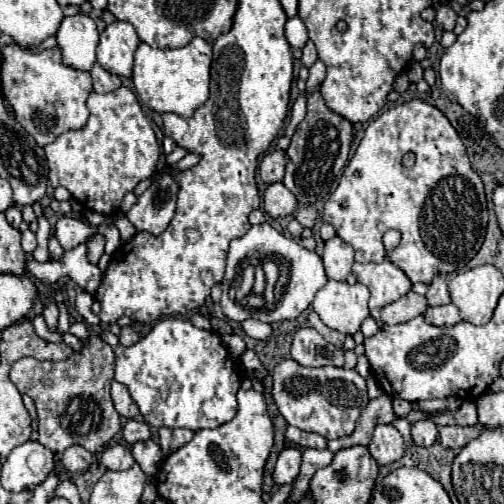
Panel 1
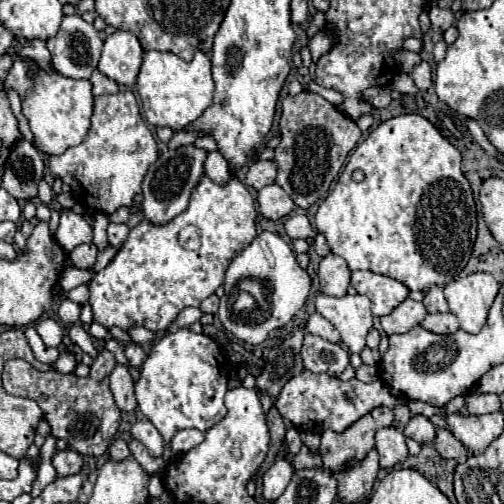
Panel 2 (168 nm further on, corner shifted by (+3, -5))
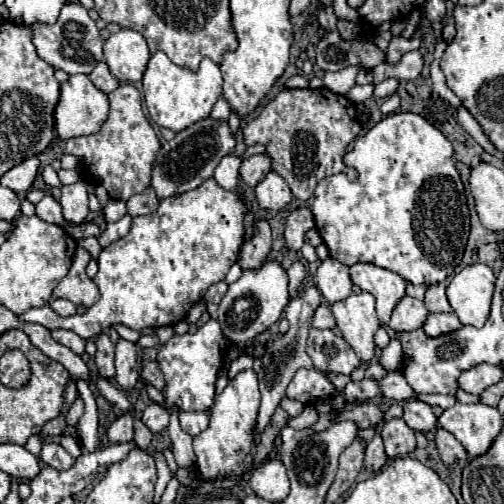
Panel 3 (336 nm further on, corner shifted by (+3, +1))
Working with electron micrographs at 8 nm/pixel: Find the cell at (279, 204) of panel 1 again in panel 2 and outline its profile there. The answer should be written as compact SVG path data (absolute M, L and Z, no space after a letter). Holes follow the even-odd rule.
M269 184L269 186L261 188L257 194L257 204L259 204L261 216L269 218L273 222L287 216L295 208L289 194L285 194L285 190L281 190L281 186L277 186L277 184Z

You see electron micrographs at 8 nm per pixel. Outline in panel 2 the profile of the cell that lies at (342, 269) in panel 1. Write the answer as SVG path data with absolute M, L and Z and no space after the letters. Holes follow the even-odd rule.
M329 252L321 260L321 264L317 268L317 276L319 276L319 284L321 284L323 294L329 294L329 296L347 294L351 270L349 270L347 262L341 256Z

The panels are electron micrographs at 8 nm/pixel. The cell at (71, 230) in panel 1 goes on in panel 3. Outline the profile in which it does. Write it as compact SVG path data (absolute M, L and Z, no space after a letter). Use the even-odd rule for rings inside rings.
M83 180L71 184L71 186L63 186L61 188L61 200L59 200L61 208L63 208L63 216L71 222L85 222L89 208L87 208L87 186Z

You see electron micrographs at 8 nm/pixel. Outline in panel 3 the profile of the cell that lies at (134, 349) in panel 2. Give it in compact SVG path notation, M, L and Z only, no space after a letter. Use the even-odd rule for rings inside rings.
M147 362L143 366L141 376L143 376L143 380L147 380L147 384L151 384L153 388L157 388L159 392L165 390L165 378L161 376L161 370L157 368L157 362Z

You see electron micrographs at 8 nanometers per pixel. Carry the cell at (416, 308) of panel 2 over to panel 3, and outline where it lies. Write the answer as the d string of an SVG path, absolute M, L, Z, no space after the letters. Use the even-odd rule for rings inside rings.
M405 296L401 298L401 302L395 306L391 320L389 320L389 328L393 328L395 332L411 332L417 330L425 324L427 320L427 308L421 300Z

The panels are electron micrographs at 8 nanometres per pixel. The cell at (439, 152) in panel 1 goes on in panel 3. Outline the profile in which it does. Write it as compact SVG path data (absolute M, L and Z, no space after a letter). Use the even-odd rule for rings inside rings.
M401 112L401 114L389 114L385 116L381 122L377 122L365 136L361 136L353 150L349 150L343 156L343 162L347 168L353 168L357 172L357 180L351 182L347 178L345 172L341 174L333 174L327 176L325 180L319 180L317 188L315 188L315 202L313 202L313 218L315 218L315 228L319 232L319 236L323 238L325 246L329 248L329 256L339 260L345 266L353 266L357 262L369 262L387 270L397 272L403 280L411 282L411 284L439 284L443 282L449 274L455 272L455 268L459 266L461 258L463 258L463 250L465 250L465 242L469 236L469 210L467 210L467 198L463 192L463 184L459 178L459 172L455 168L455 160L453 160L453 146L451 142L435 128L431 126L425 118L421 118L419 114L411 114L411 112Z

